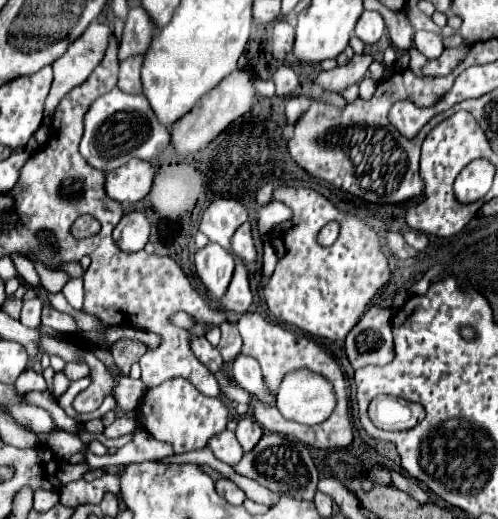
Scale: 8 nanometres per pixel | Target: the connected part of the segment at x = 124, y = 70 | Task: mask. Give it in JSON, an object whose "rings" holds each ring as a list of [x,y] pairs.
{"rings":[[[130,56],[120,62],[118,82],[116,86],[126,94],[142,94],[142,82],[140,82],[140,68],[142,68],[142,56]]]}

